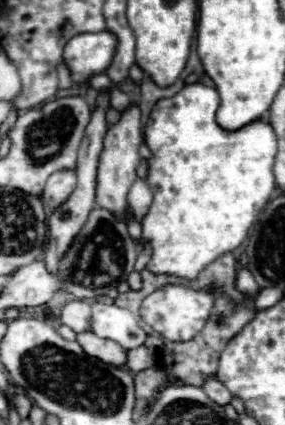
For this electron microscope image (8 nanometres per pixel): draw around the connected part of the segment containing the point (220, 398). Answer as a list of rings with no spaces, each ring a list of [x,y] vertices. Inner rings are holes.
[[[209,378],[205,384],[203,384],[203,390],[205,390],[205,394],[213,400],[213,402],[217,402],[219,406],[225,406],[225,404],[231,404],[231,392],[219,382],[219,380],[215,380],[215,378]]]

